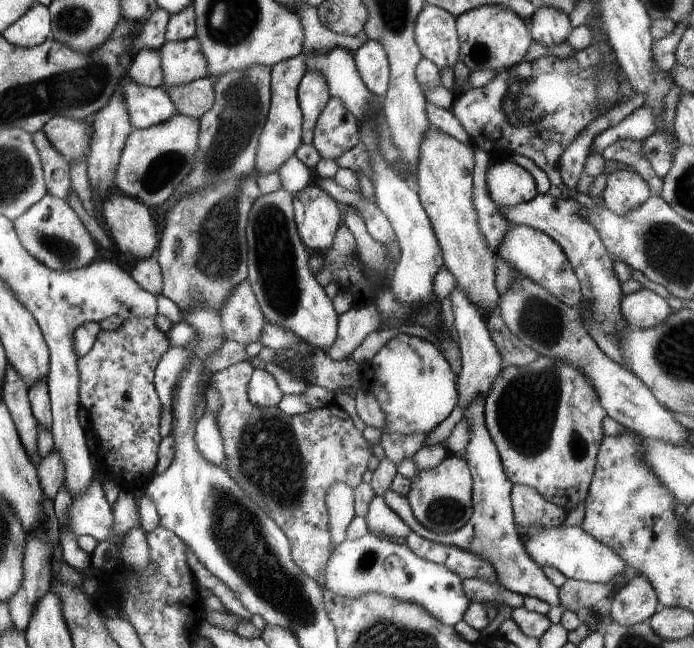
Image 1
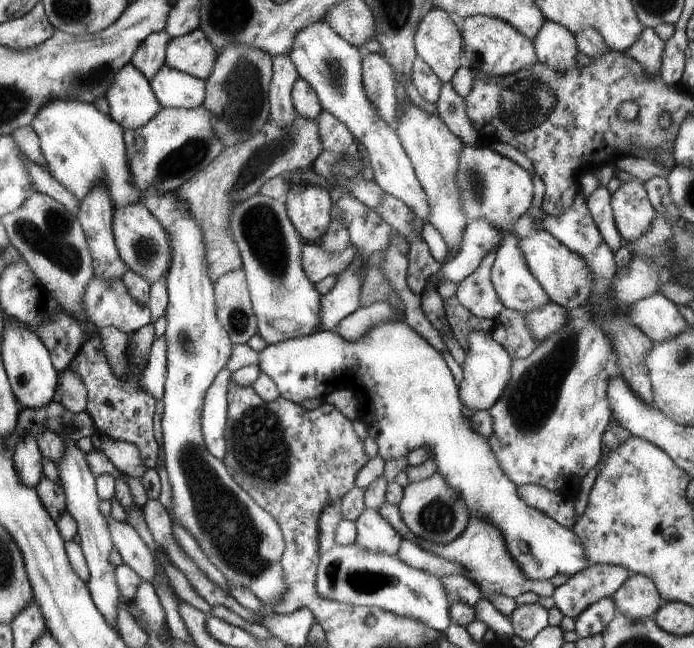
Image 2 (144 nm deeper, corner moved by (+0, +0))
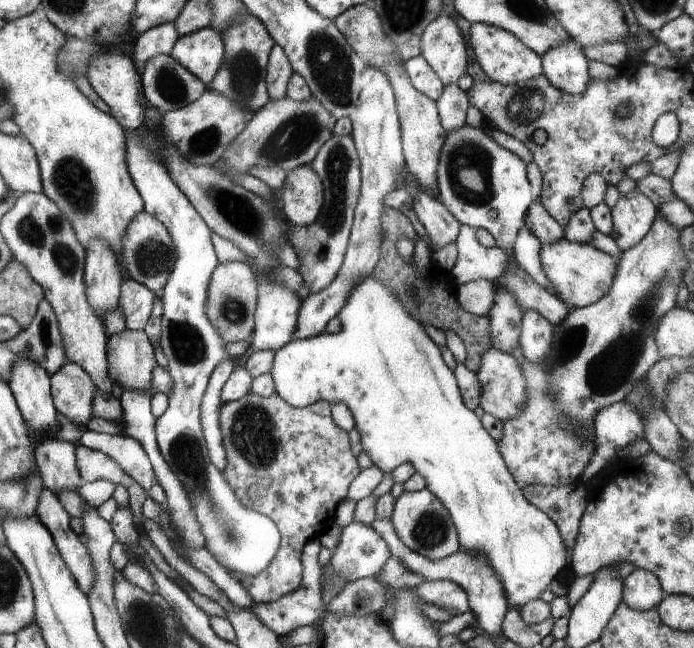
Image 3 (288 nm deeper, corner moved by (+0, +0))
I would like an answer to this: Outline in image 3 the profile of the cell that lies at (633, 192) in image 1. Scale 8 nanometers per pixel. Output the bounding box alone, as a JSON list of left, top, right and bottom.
[611,188,657,252]

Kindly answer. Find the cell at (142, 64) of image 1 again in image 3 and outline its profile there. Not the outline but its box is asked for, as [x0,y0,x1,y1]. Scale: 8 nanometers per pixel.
[131,22,179,74]

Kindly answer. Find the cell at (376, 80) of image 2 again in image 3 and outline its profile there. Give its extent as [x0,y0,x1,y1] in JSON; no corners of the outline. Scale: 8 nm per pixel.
[295,64,405,338]

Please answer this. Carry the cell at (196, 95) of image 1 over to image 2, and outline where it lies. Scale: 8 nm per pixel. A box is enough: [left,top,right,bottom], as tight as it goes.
[153,68,205,110]

